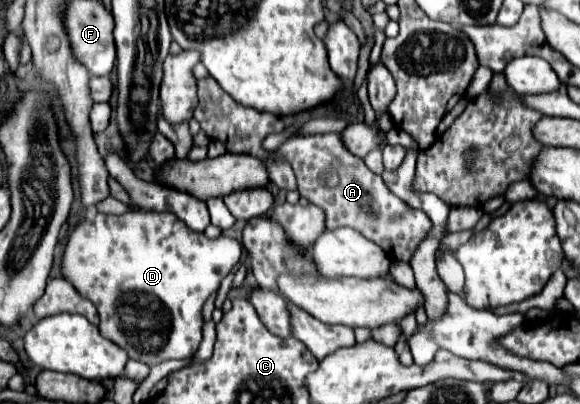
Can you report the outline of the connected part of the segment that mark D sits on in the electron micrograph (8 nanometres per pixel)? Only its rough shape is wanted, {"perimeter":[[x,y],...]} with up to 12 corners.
{"perimeter":[[170,212],[96,214],[62,272],[132,360],[192,358],[242,256]]}

